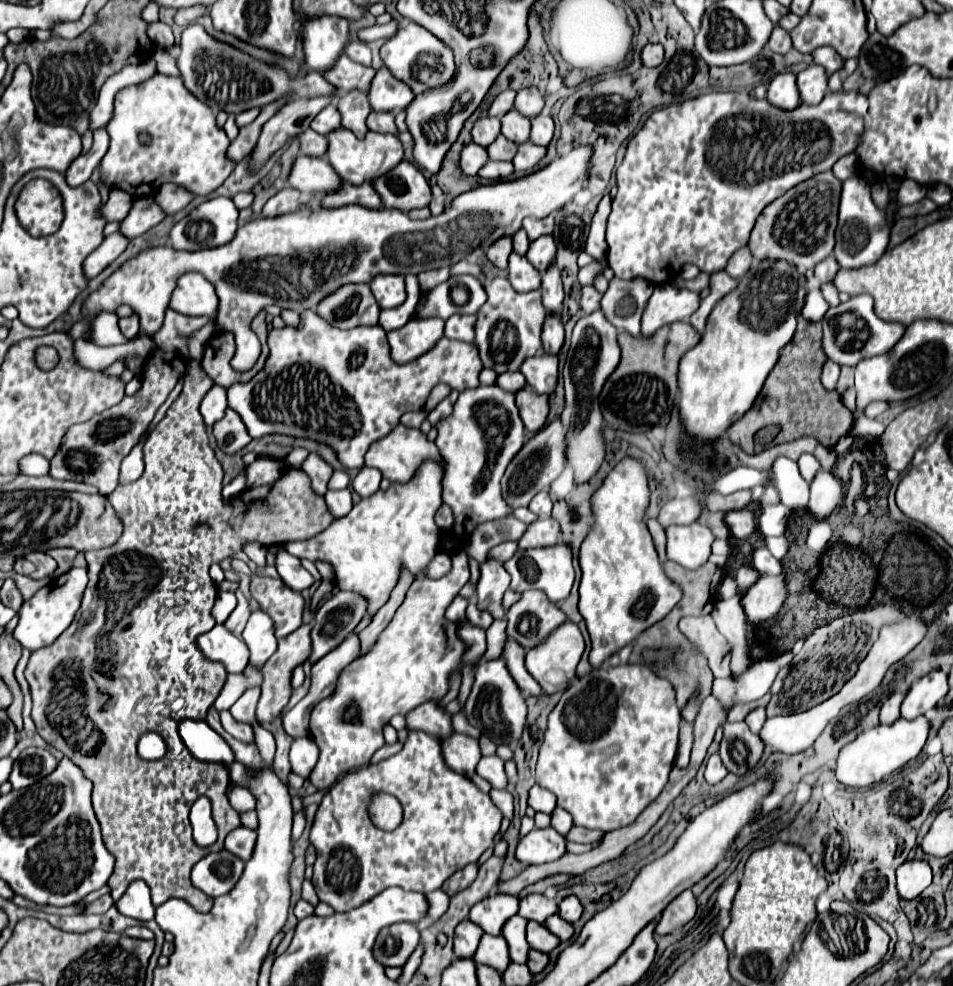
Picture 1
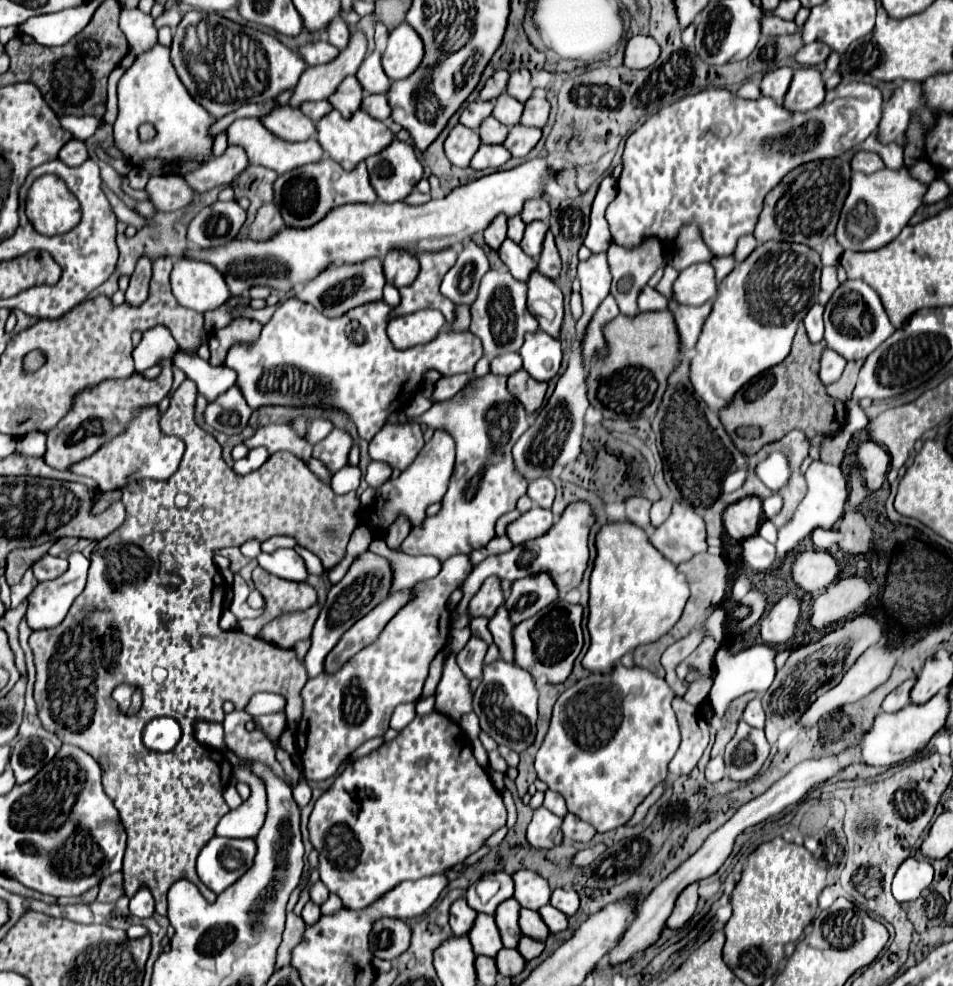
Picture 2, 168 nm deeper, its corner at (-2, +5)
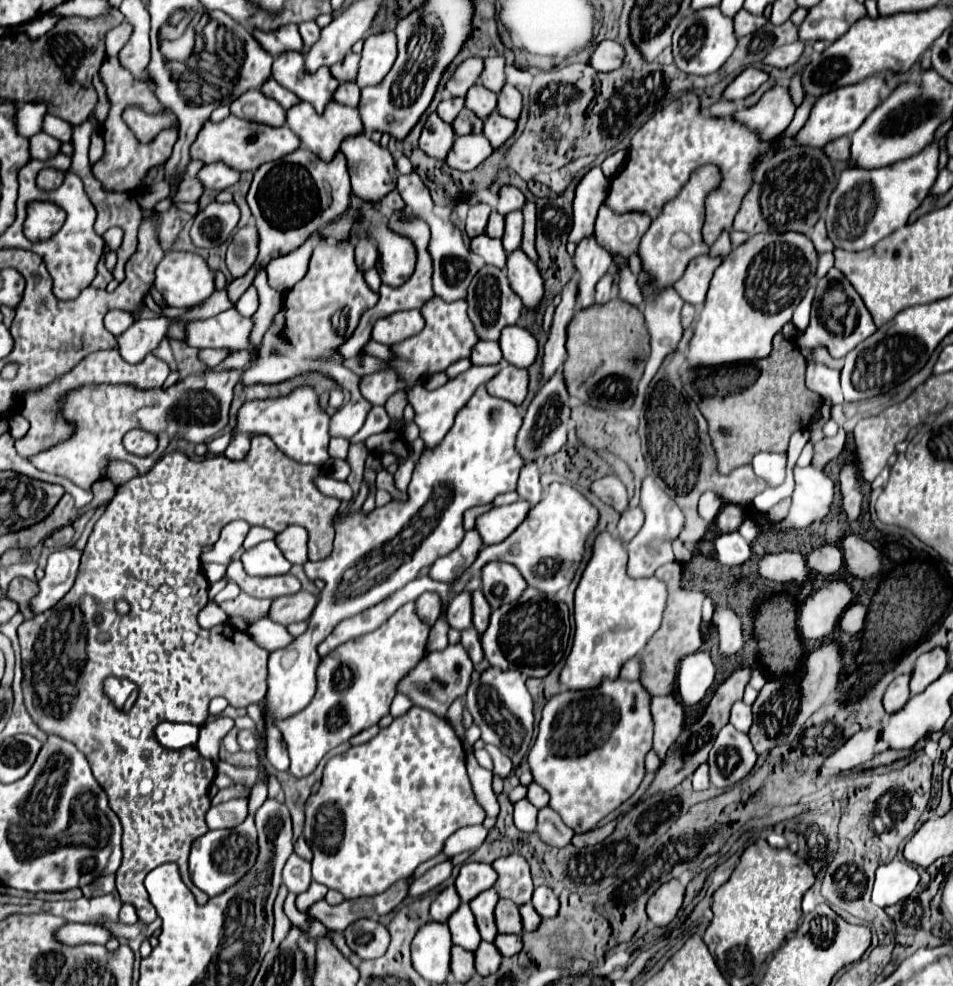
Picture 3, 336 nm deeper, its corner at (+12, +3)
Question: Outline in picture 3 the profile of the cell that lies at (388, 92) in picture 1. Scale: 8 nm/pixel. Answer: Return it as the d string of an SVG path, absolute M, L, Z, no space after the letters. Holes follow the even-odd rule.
M349 52L349 54L345 56L343 62L335 64L335 66L331 68L333 78L337 78L339 82L353 82L353 80L357 78L357 66L359 66L359 60L361 60L359 54Z

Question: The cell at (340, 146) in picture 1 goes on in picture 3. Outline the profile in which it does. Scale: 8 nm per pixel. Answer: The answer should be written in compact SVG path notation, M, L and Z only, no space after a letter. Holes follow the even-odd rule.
M301 102L301 104L293 106L291 110L287 110L287 126L299 136L303 148L311 150L313 154L317 154L325 162L329 162L341 150L341 142L345 138L351 138L351 136L365 132L363 122L359 118L359 112L355 108L341 106L339 102L329 102L325 114L317 114L313 110L313 106L309 106L307 102Z

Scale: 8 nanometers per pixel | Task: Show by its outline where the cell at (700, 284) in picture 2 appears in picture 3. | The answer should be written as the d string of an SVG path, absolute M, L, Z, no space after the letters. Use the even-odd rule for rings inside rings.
M707 254L693 258L689 262L685 274L673 284L673 288L685 302L689 302L693 306L703 304L711 276L719 264L721 264L721 258L709 258Z

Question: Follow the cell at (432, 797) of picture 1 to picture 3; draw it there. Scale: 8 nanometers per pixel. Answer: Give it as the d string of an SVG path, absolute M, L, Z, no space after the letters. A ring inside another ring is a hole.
M413 706L407 714L395 718L391 722L391 726L383 728L373 740L361 744L361 746L353 746L349 748L347 752L331 758L323 770L323 780L321 780L321 788L309 796L309 802L305 804L305 828L303 828L303 836L309 844L309 848L313 850L313 880L331 888L331 890L337 890L345 896L345 900L353 900L353 898L359 898L359 896L377 896L381 892L385 892L393 882L401 880L401 878L407 878L413 874L413 870L427 862L429 858L437 856L443 852L443 846L445 846L445 840L457 832L459 828L465 828L465 826L473 826L473 824L481 824L485 820L485 810L483 806L477 802L475 794L473 794L473 788L469 784L469 778L467 778L467 770L465 770L465 748L463 748L463 742L461 738L457 738L457 734L453 734L453 728L449 726L449 722L445 718L439 718L435 716L433 712L425 710L425 708L419 708L419 706Z

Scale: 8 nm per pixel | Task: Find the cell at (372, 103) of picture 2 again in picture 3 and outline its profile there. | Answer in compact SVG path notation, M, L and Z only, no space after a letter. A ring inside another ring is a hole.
M347 82L347 84L341 84L335 92L335 102L343 104L343 106L351 106L351 108L357 108L359 106L359 100L361 100L361 90L355 82Z

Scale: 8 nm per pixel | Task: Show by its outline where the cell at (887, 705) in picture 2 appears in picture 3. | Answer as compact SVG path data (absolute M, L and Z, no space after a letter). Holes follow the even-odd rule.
M897 676L883 694L883 708L885 712L895 712L909 700L909 676Z

